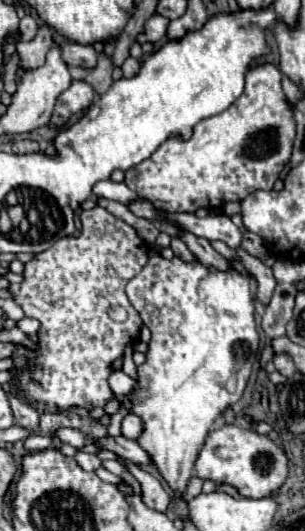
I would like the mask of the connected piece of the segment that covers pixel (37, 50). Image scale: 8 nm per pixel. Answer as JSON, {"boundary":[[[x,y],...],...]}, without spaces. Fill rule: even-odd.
{"boundary":[[[42,25],[36,33],[36,37],[30,43],[16,41],[16,51],[20,53],[20,65],[24,69],[36,69],[44,63],[48,49],[52,47],[52,29],[48,25]]]}

